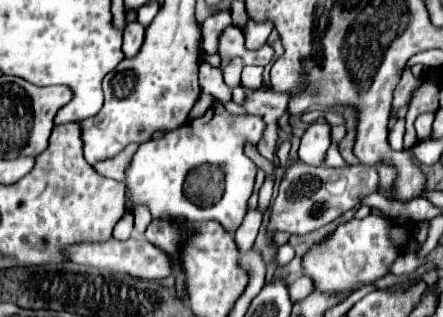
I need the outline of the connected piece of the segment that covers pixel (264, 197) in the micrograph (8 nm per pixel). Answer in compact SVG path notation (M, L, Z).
M275 172L271 174L271 176L267 176L265 178L265 182L263 182L263 186L261 186L261 190L259 190L259 206L263 208L263 210L267 210L269 208L269 204L271 204L271 196L273 196L273 184L275 184Z

